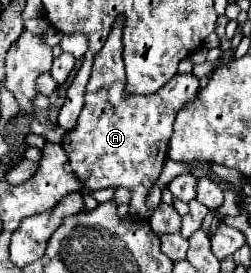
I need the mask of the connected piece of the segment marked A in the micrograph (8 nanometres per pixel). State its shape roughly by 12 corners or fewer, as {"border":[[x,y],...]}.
{"border":[[120,26],[94,58],[64,134],[76,178],[128,188],[132,218],[200,82],[126,94]]}

